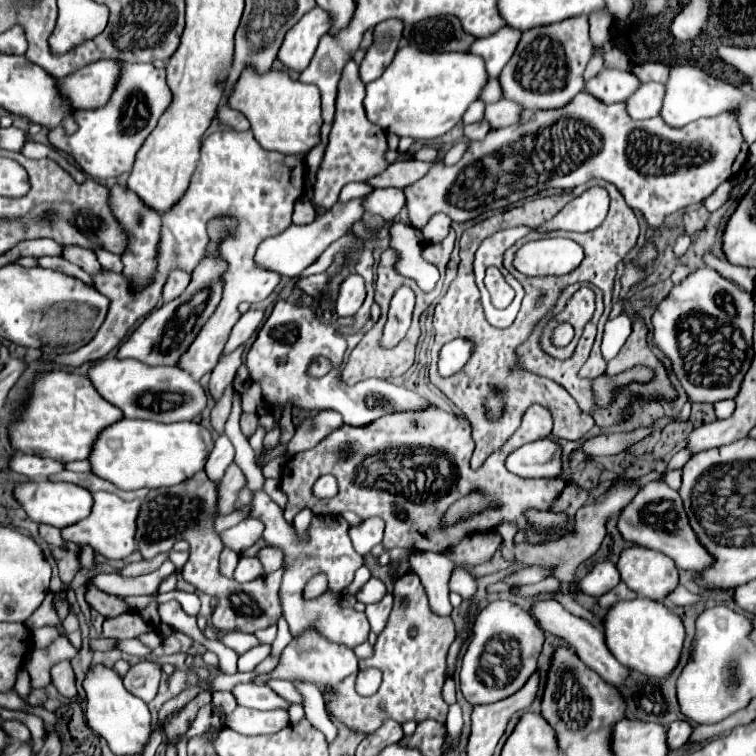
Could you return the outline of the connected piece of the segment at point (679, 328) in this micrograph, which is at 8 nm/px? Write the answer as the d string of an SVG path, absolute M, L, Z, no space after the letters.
M697 268L691 272L679 286L675 286L665 300L659 302L653 318L653 340L655 344L669 356L673 364L673 372L677 374L681 386L685 388L688 401L681 412L671 418L686 421L691 413L691 405L695 402L709 402L715 404L725 398L735 398L739 394L741 382L751 366L753 358L753 296L723 278L713 268Z

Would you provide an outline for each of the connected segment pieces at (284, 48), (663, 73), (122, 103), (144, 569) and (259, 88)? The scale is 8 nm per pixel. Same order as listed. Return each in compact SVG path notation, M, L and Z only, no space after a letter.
M313 8L285 34L277 60L287 70L303 72L309 66L313 52L321 36L329 30L329 26L331 26L331 18L327 18L327 14L321 8Z
M645 62L645 64L639 64L639 66L633 66L631 72L641 78L641 82L649 82L649 80L655 80L655 82L665 82L667 74L669 74L669 66L661 64L661 62Z
M121 62L119 80L113 88L109 102L95 110L73 110L77 130L67 134L63 126L49 128L49 142L53 148L71 154L79 168L95 180L117 178L133 168L137 150L145 138L153 132L161 112L171 102L171 90L165 82L165 70L151 64L129 64Z
M151 558L151 560L141 560L141 562L137 562L137 564L131 564L131 566L123 568L121 574L147 574L147 572L157 570L163 562L165 562L163 558L157 558L157 560L155 560L155 558Z
M243 70L241 80L229 96L229 106L247 116L255 138L265 150L275 150L287 156L299 156L309 154L321 142L319 130L323 120L319 88L313 84L301 84L289 78L289 74L283 70L269 70L267 74Z

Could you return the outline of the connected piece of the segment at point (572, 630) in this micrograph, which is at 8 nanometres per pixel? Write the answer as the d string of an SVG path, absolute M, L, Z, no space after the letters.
M537 600L537 602L533 602L533 606L531 606L531 616L537 620L537 624L539 624L545 632L549 632L549 634L553 634L553 636L565 640L567 644L571 644L573 650L577 652L577 656L579 656L591 670L595 670L605 682L611 682L611 684L617 686L617 682L621 682L621 678L625 678L625 670L627 670L627 668L621 666L621 664L613 658L613 654L609 654L609 648L605 646L605 636L603 636L601 630L599 630L597 626L593 626L589 620L583 620L583 618L573 616L573 614L567 612L557 600Z

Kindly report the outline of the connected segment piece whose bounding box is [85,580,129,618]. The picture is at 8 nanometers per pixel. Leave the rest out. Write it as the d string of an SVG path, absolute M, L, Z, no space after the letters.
M91 580L87 582L85 600L87 600L87 604L89 604L93 610L97 610L99 614L103 614L105 618L119 616L119 614L123 614L123 612L129 610L129 606L127 606L127 602L125 602L123 598L111 596L111 594L107 594L107 592L103 592L103 590L99 590L99 588L95 588L95 586L91 584Z

